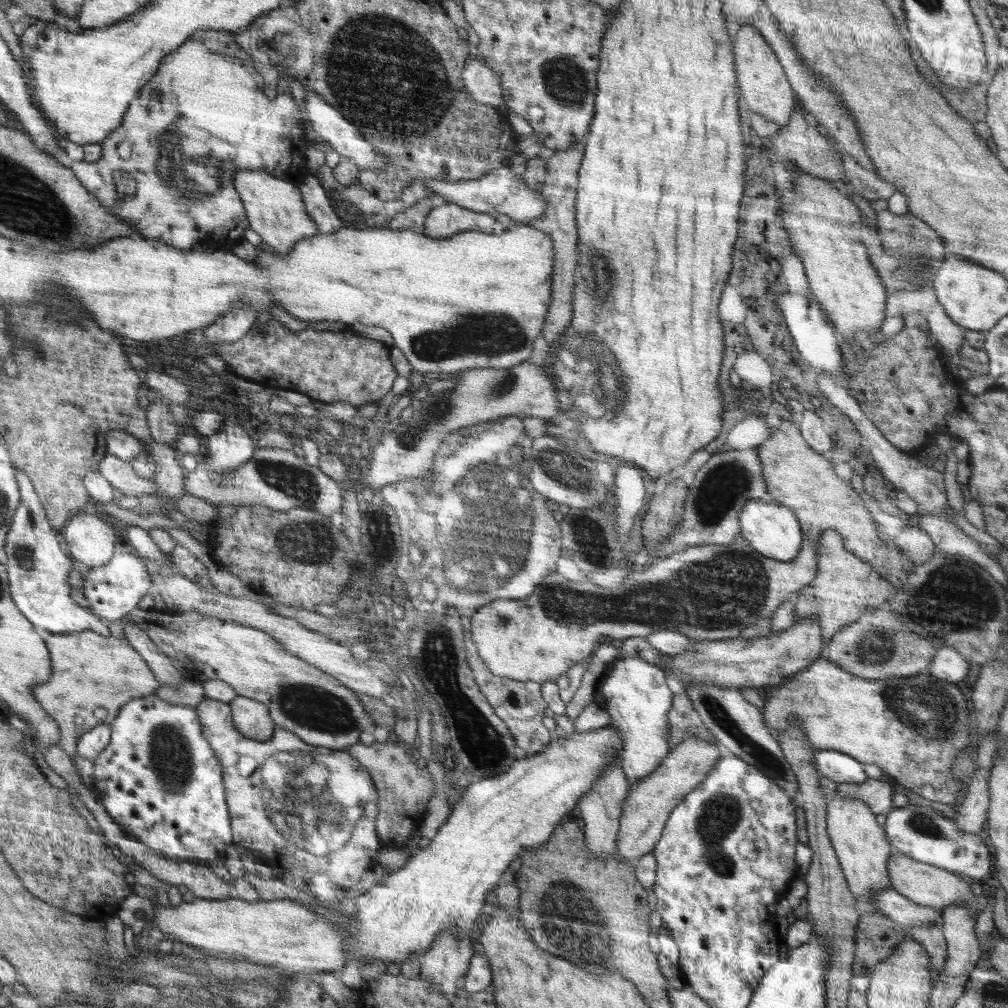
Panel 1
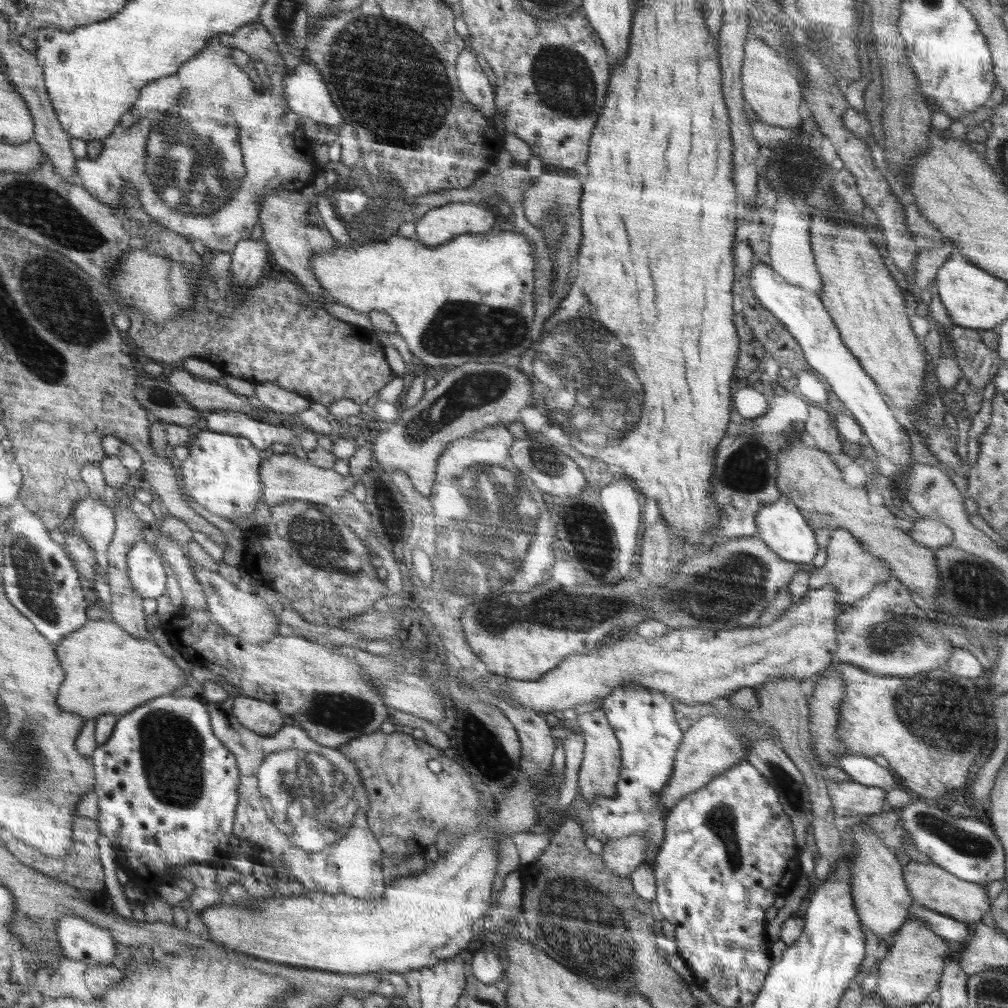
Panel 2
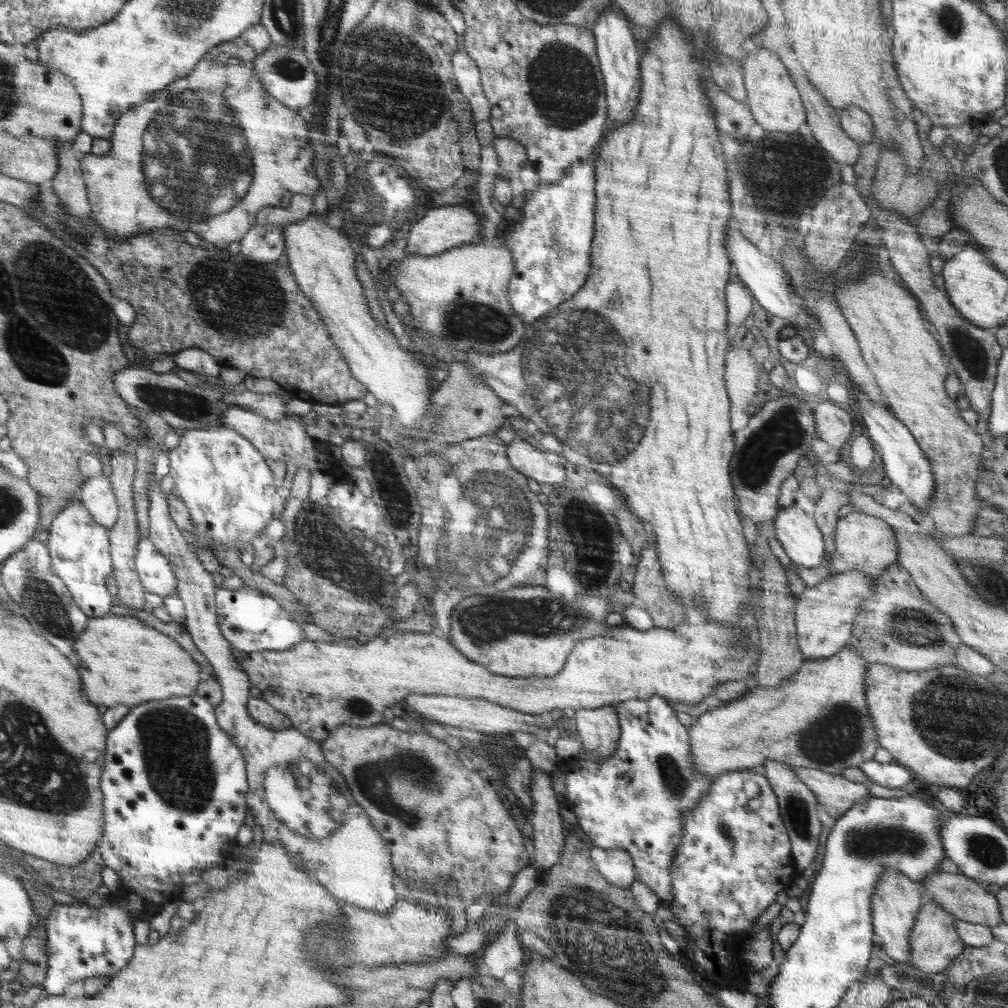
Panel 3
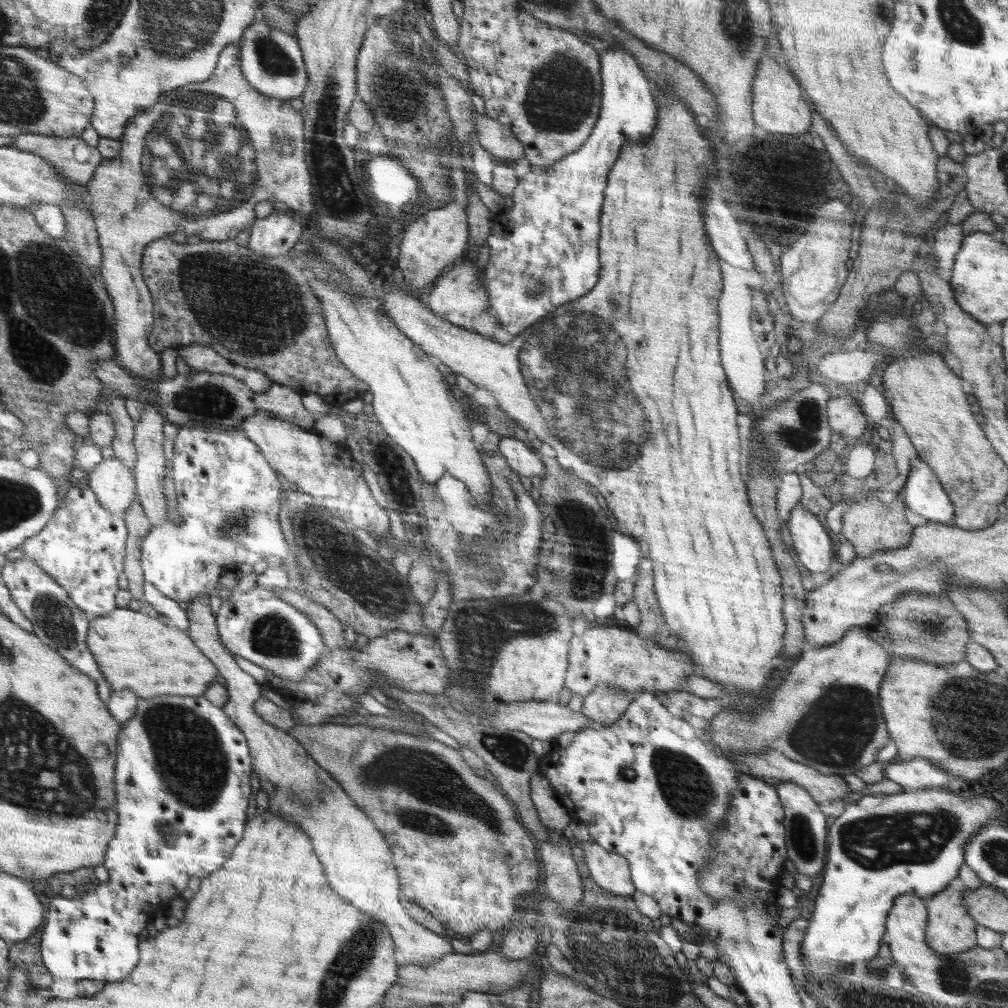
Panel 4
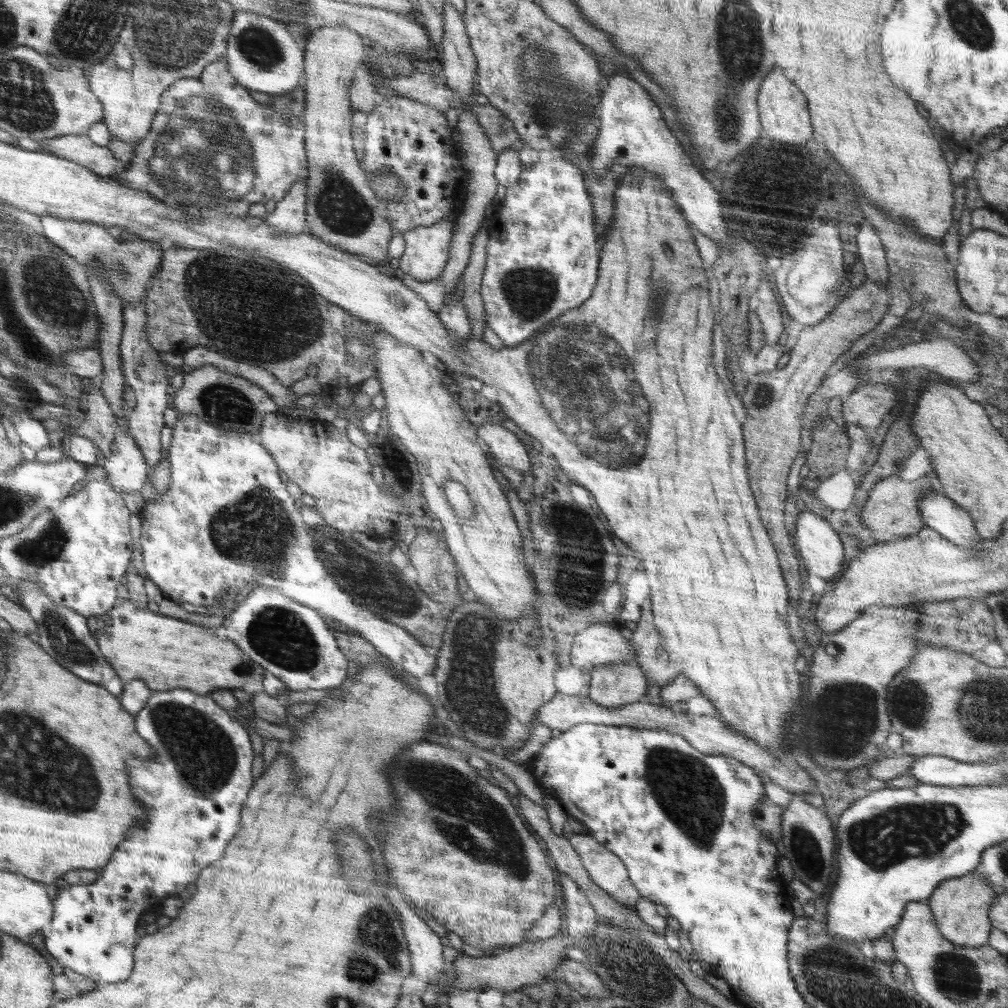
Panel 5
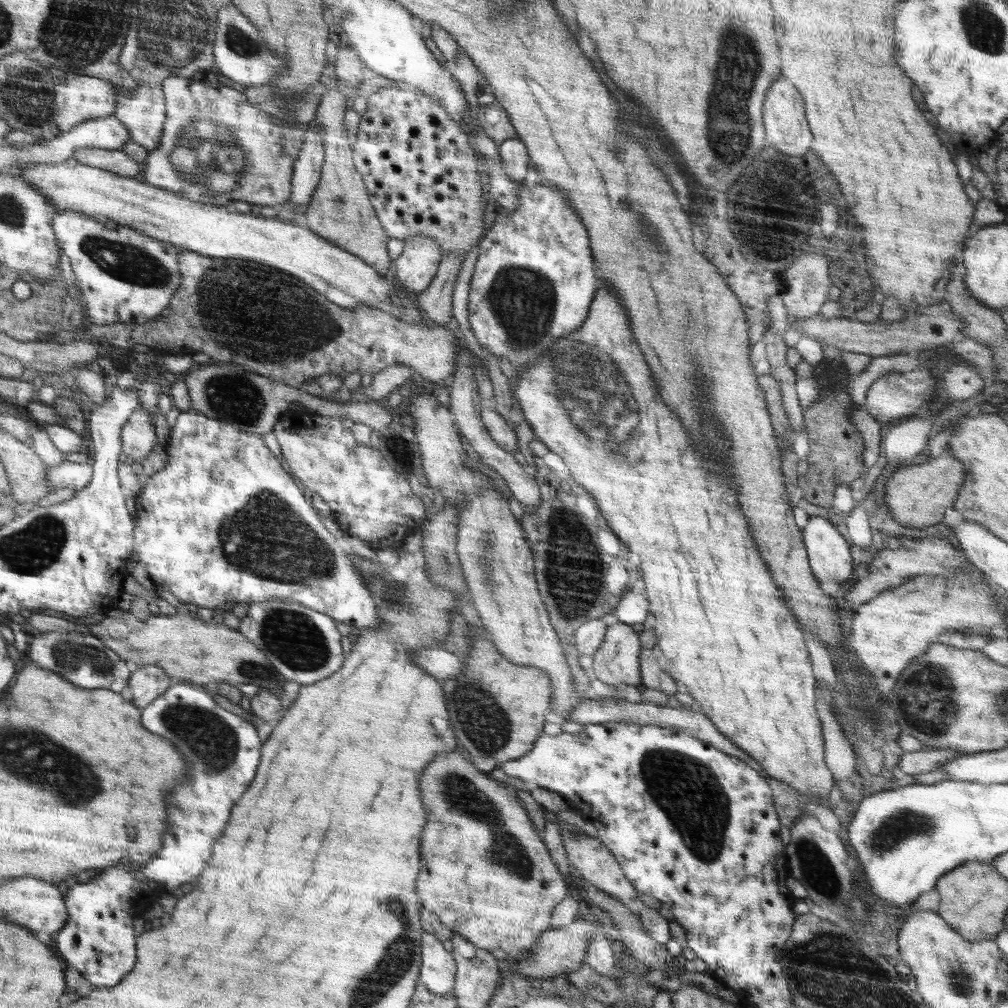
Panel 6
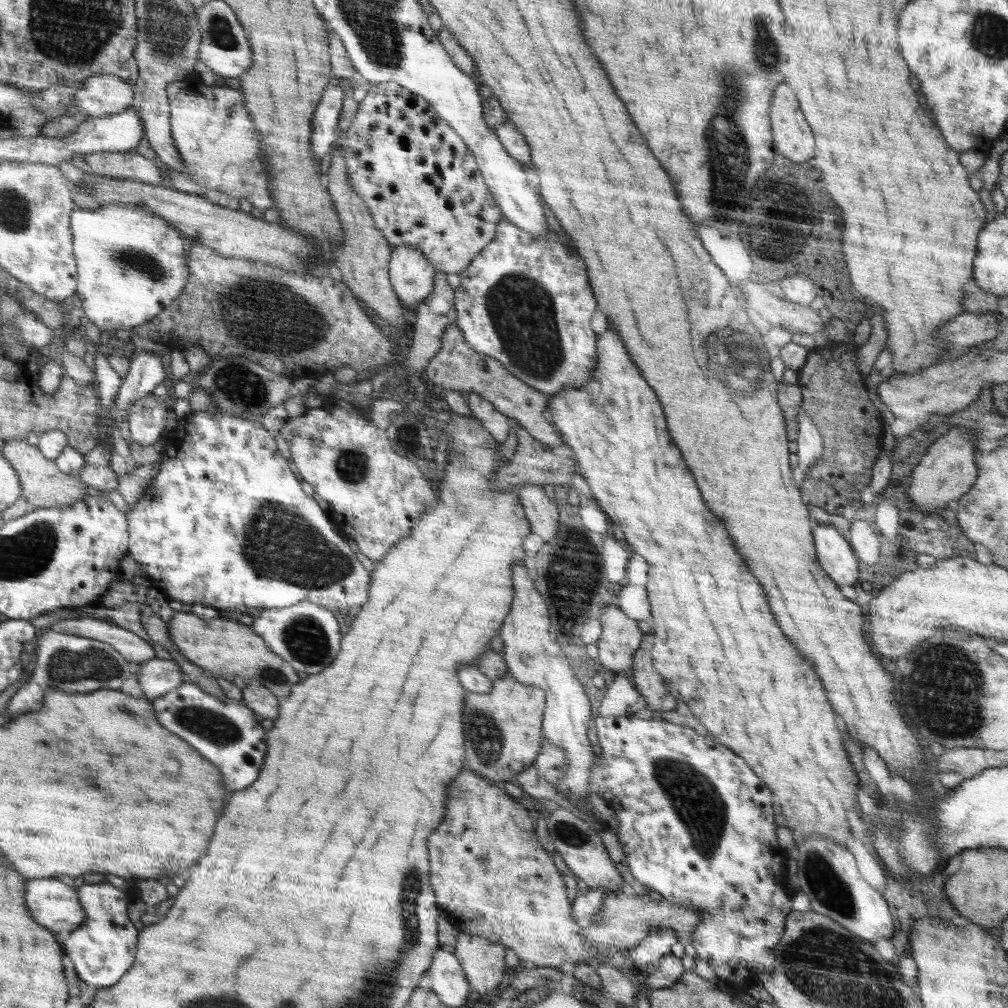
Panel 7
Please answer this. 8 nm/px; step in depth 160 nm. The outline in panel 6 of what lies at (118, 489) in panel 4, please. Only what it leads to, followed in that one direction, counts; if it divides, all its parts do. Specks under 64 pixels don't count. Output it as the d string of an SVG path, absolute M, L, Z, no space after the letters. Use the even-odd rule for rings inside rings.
M138 408L132 414L122 430L122 447L126 454L125 462L134 460L139 462L145 458L155 447L156 432L150 420L149 410Z

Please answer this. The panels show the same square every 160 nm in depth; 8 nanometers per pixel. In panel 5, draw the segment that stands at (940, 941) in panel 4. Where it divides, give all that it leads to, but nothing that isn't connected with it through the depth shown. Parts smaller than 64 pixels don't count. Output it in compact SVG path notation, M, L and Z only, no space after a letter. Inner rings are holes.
M972 871L940 883L927 902L936 919L936 927L944 938L958 946L979 947L987 944L990 931L994 928L990 925L989 908L997 896L998 894Z

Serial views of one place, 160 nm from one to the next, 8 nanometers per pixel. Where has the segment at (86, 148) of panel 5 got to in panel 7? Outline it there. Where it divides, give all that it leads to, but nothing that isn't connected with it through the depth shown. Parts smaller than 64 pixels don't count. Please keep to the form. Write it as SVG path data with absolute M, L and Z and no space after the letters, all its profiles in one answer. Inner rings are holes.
M135 149L124 152L90 153L84 156L92 174L101 177L132 179L152 185L164 185L164 172Z

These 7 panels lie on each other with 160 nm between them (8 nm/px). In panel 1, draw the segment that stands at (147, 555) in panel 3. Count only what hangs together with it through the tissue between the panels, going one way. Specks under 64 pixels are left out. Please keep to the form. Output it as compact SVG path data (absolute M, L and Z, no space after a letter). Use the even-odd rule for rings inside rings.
M116 537L114 554L104 566L92 567L86 576L78 576L78 582L82 584L82 594L88 602L88 606L104 622L111 623L121 620L127 614L137 608L141 598L154 591L152 575L145 566L144 559L134 554L121 537Z

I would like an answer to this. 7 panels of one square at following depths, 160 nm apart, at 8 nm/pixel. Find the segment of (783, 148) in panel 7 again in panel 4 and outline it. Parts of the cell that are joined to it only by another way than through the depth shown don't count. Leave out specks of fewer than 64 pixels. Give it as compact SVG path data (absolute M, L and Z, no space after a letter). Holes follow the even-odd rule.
M769 55L762 58L758 64L758 74L752 82L752 112L753 121L763 132L780 134L804 134L810 132L811 110L807 100L804 100L801 86L796 84L794 76L784 66Z

